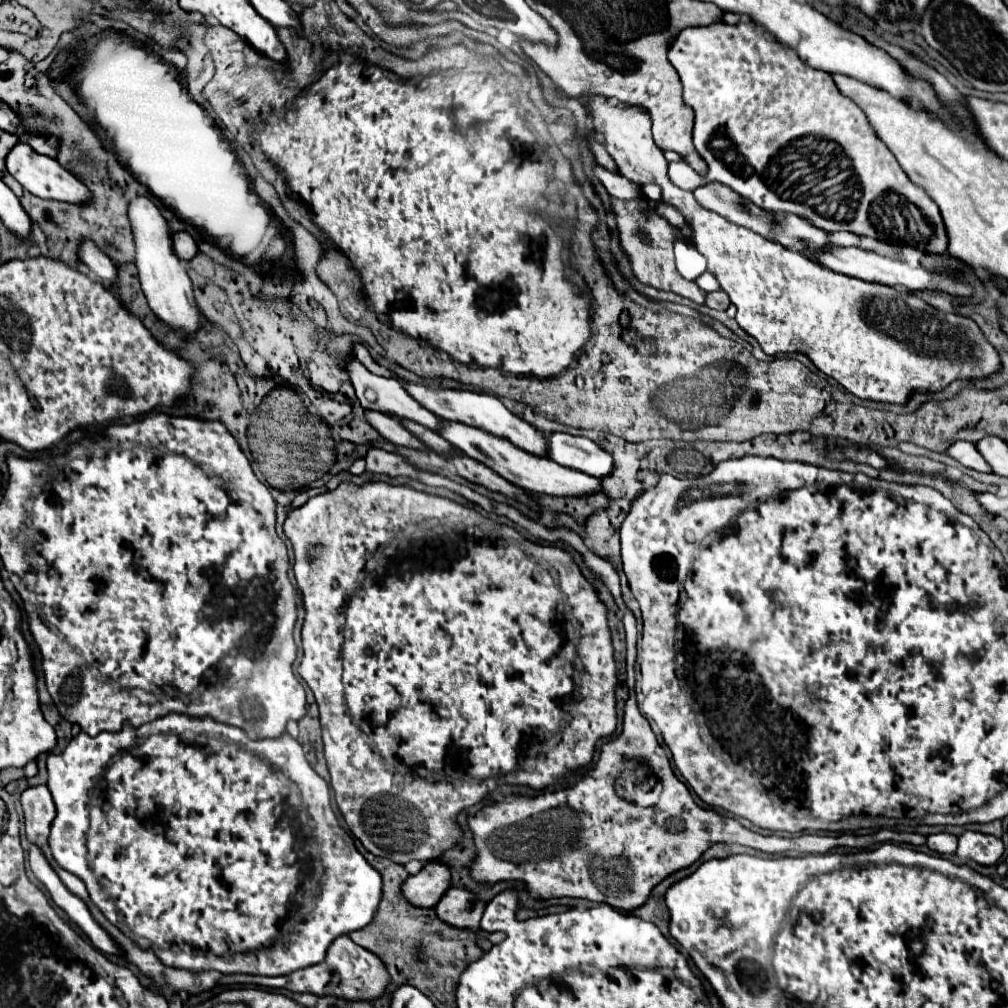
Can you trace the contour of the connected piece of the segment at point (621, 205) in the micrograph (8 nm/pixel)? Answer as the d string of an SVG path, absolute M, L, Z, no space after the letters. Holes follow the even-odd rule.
M638 196L630 202L622 202L622 200L612 200L612 208L616 212L618 218L618 230L620 230L620 240L622 240L622 248L624 252L630 256L632 262L632 270L636 274L636 278L644 284L650 284L654 288L660 290L670 290L676 292L680 296L686 296L698 304L704 304L704 296L706 292L700 290L694 282L686 280L680 276L680 272L676 270L674 264L674 252L672 252L672 244L674 240L688 240L690 236L686 236L684 232L684 220L682 216L670 208L668 204L662 202L652 202L646 196ZM640 232L650 234L650 244L646 244L640 236Z

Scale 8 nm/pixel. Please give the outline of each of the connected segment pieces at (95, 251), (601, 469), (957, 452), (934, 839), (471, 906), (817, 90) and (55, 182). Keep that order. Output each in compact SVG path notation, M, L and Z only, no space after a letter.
M84 238L80 244L78 244L78 260L88 268L92 270L96 276L100 276L102 280L108 280L108 282L114 282L114 262L90 240L90 238Z
M550 432L546 434L548 442L548 458L560 466L580 470L584 474L602 478L612 472L612 458L608 452L598 448L588 438L572 436L566 432Z
M958 440L954 444L950 444L950 448L946 450L948 456L952 456L954 460L958 460L962 466L966 468L974 468L978 472L990 472L990 466L986 464L986 460L982 460L980 452L976 450L974 444L970 442L964 442L964 440Z
M938 832L938 834L930 834L928 840L926 840L926 844L932 850L940 852L940 854L950 854L958 846L958 838L954 834L948 834L948 832Z
M464 886L450 888L442 900L436 904L438 918L446 920L448 924L454 924L456 928L472 928L476 930L477 943L488 951L493 944L487 939L487 932L483 931L478 924L484 914L486 904L476 898L476 894Z
M716 22L710 26L684 28L676 36L676 40L672 42L670 52L668 52L668 60L678 70L680 80L684 84L684 102L694 110L694 146L696 146L696 152L702 156L702 160L708 164L708 174L706 174L708 180L716 180L716 182L730 186L742 198L754 202L756 206L760 206L764 210L792 212L792 214L810 218L816 226L820 226L824 230L848 230L848 232L872 236L872 238L878 238L878 240L884 240L890 244L916 246L916 248L922 248L926 252L936 252L936 254L946 252L946 246L948 246L946 244L946 230L944 230L938 206L926 194L922 194L916 184L910 182L910 178L906 176L906 172L902 172L894 154L886 148L886 144L878 138L878 134L870 126L866 114L858 108L858 104L854 104L850 98L846 98L838 90L830 72L814 70L814 68L802 64L798 60L798 56L794 54L794 50L780 46L764 28L760 28L754 22L738 22L734 26L724 24L724 22Z
M18 142L10 148L8 156L6 156L6 168L8 172L34 196L38 198L50 198L50 200L62 200L62 202L74 202L74 204L82 204L90 198L88 188L66 168L62 168L54 158L38 154L36 150L32 150L28 144Z

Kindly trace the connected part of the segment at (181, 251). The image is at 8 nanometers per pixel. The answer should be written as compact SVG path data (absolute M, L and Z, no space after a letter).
M184 230L182 232L174 232L172 240L174 240L174 248L178 252L178 258L182 258L182 260L192 260L192 256L198 252L194 238Z

